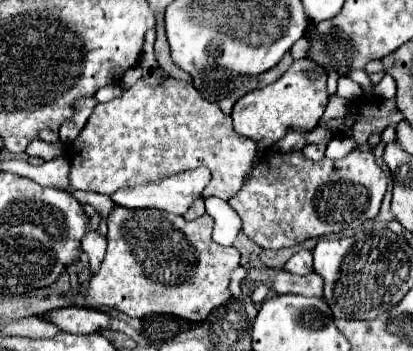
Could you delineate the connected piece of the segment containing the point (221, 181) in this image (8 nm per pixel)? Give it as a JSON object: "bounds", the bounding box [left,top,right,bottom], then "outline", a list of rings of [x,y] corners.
{"bounds":[69,79,256,199],"outline":[[[140,79],[136,85],[124,91],[122,97],[96,105],[92,117],[74,143],[74,151],[69,180],[76,190],[112,195],[124,187],[154,183],[164,177],[204,165],[212,171],[212,181],[206,185],[204,197],[216,195],[220,199],[230,199],[240,191],[244,175],[252,167],[256,143],[250,137],[238,135],[232,127],[232,117],[224,115],[216,103],[206,101],[192,85],[186,85],[178,79],[168,79],[168,83],[152,87]]]}

